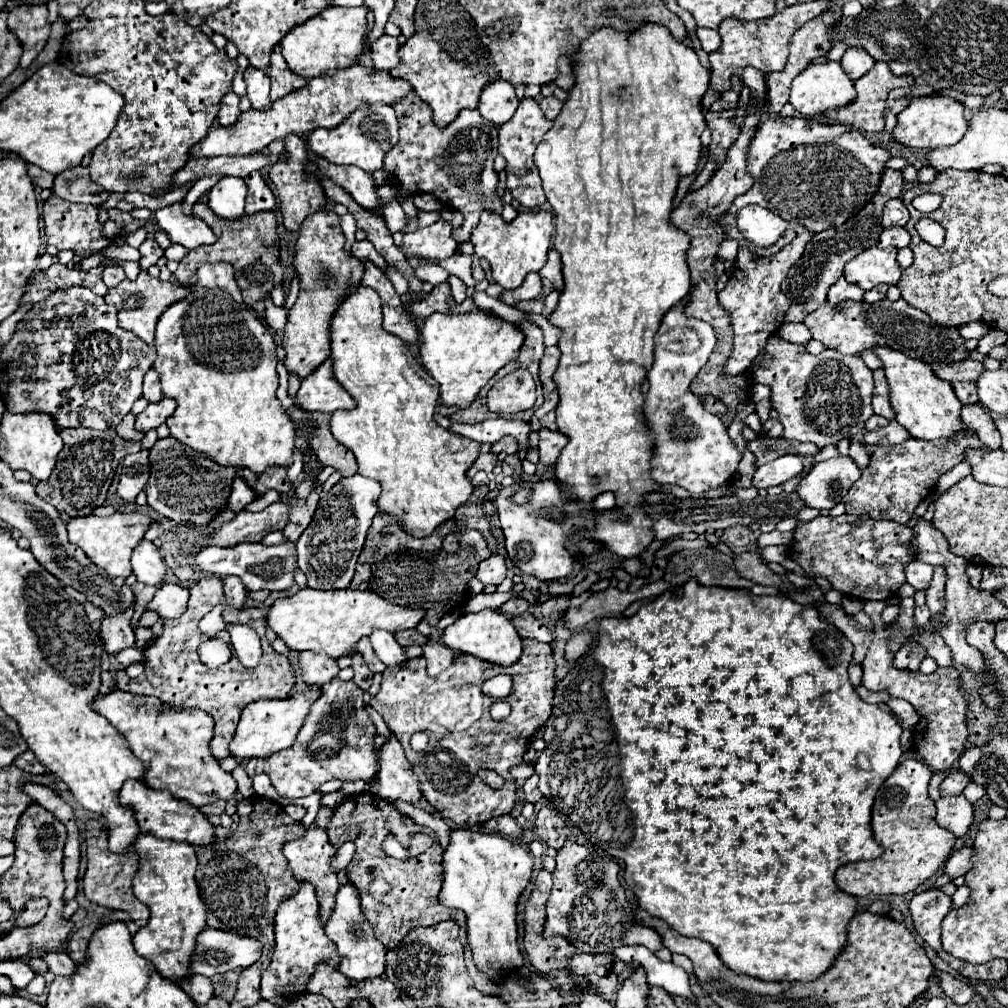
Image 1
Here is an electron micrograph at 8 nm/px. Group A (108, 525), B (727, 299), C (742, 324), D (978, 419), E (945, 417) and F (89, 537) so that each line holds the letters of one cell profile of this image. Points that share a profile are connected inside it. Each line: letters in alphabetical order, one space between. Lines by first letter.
A F
B C
D
E

